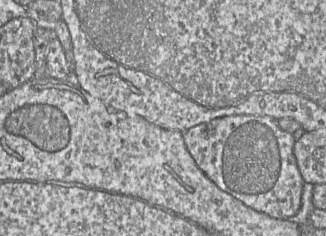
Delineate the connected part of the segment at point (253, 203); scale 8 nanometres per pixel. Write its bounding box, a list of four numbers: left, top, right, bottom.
[185,115,304,220]

